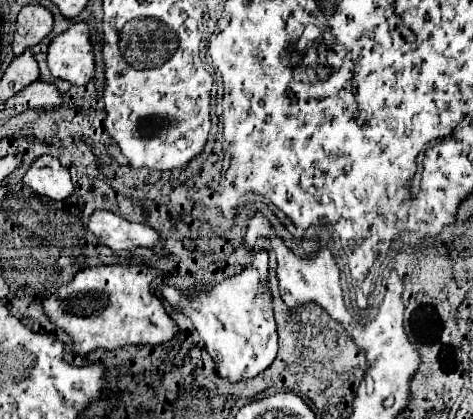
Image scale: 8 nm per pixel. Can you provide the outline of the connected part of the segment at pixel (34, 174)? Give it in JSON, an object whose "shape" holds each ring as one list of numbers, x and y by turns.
{"shape":[[41,155,31,163,27,169,23,183,29,185,35,193,51,197,51,199,65,199,73,193,73,183,69,179,69,171,61,167,59,159,51,155]]}

